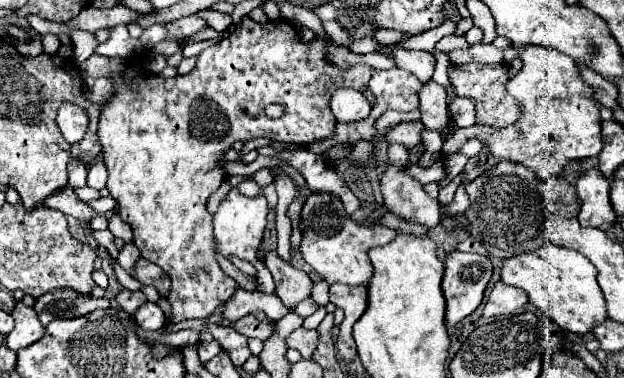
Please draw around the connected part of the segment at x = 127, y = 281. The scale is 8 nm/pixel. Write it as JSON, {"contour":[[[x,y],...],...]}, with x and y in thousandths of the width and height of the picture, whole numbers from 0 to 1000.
{"contour":[[[175,680],[175,688],[179,690],[176,696],[184,717],[186,733],[199,762],[207,765],[210,770],[220,770],[228,765],[229,754],[221,741],[210,733],[192,704],[189,690],[181,690],[178,680]]]}

